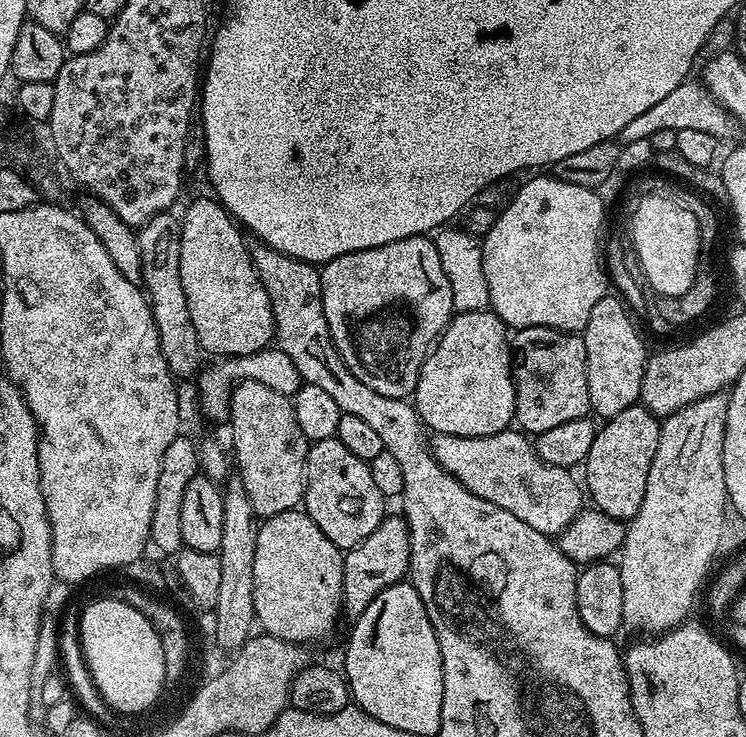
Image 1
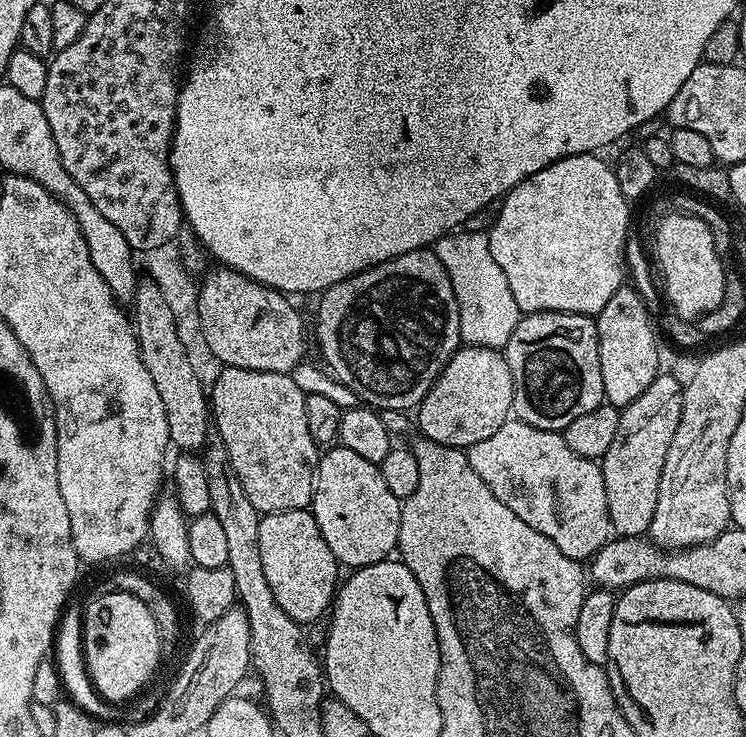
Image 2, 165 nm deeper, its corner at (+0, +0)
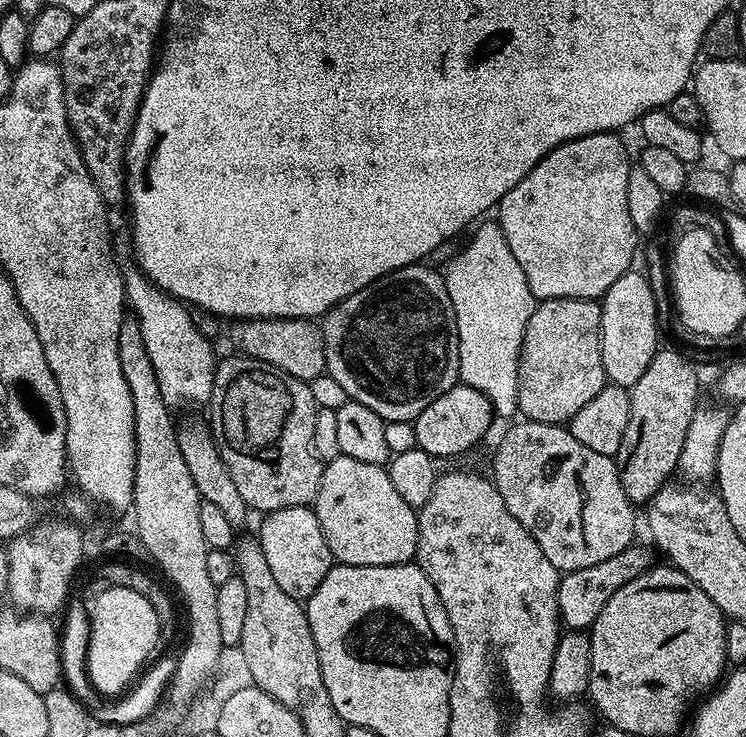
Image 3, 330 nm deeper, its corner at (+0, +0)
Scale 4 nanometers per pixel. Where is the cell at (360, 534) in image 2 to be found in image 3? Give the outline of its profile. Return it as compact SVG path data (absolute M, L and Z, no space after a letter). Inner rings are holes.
M342 455L327 461L327 463L324 464L324 473L320 479L318 494L314 501L314 511L320 523L322 534L326 538L326 542L332 551L333 561L349 564L350 566L390 566L391 564L407 564L416 555L416 547L418 546L418 522L416 518L418 512L417 509L412 508L398 493L396 493L394 485L390 483L387 467L379 464L371 464L370 462L358 462L358 458L350 458L349 456Z

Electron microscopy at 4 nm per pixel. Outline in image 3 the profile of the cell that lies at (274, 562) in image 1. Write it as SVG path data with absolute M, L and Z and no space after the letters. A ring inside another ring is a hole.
M290 506L286 510L269 512L263 517L258 531L262 554L270 566L270 574L290 598L307 602L322 586L322 578L334 567L332 551L320 529L315 511L308 506Z

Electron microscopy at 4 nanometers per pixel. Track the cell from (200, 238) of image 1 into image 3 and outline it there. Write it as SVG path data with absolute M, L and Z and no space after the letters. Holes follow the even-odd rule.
M315 319L307 320L242 320L235 325L232 336L243 355L266 362L286 374L305 382L311 382L326 372L326 350L321 325Z

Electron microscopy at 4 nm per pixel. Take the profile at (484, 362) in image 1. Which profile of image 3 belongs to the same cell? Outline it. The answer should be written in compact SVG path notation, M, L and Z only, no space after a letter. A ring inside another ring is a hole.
M457 383L456 387L446 390L446 394L434 398L434 402L430 402L430 406L426 406L426 410L416 416L414 444L434 458L456 456L459 452L474 447L487 434L492 420L494 421L494 413L491 402L478 390Z

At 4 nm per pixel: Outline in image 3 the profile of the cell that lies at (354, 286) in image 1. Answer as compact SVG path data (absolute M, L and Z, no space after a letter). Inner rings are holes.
M427 263L407 264L406 267L398 269L397 272L383 276L375 284L358 290L358 294L350 294L350 298L346 298L340 304L335 304L326 313L322 320L322 331L324 334L324 349L326 350L327 374L342 386L342 389L348 395L348 399L362 402L362 406L370 406L370 410L374 410L374 414L378 414L386 422L393 422L392 420L415 421L416 416L422 414L422 410L426 410L426 406L430 406L430 402L434 402L434 398L446 394L446 390L456 387L458 383L460 359L458 358L458 334L456 333L454 306L450 306L450 294L444 285L443 275Z

